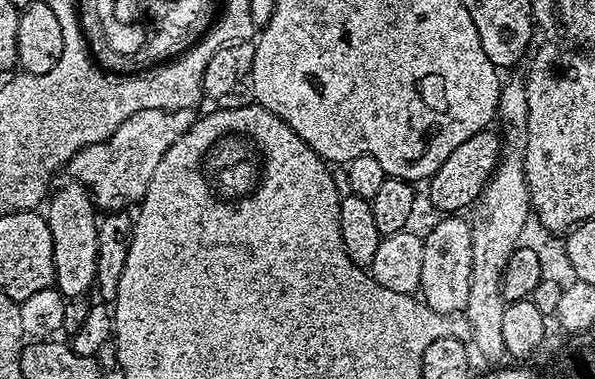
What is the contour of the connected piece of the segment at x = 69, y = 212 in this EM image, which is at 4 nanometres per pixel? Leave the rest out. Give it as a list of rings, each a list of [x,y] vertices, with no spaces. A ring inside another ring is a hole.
[[[79,185],[72,186],[63,188],[57,196],[54,194],[47,203],[55,253],[55,287],[65,294],[66,300],[88,296],[91,284],[97,277],[97,223],[93,219],[95,204],[88,190]]]

